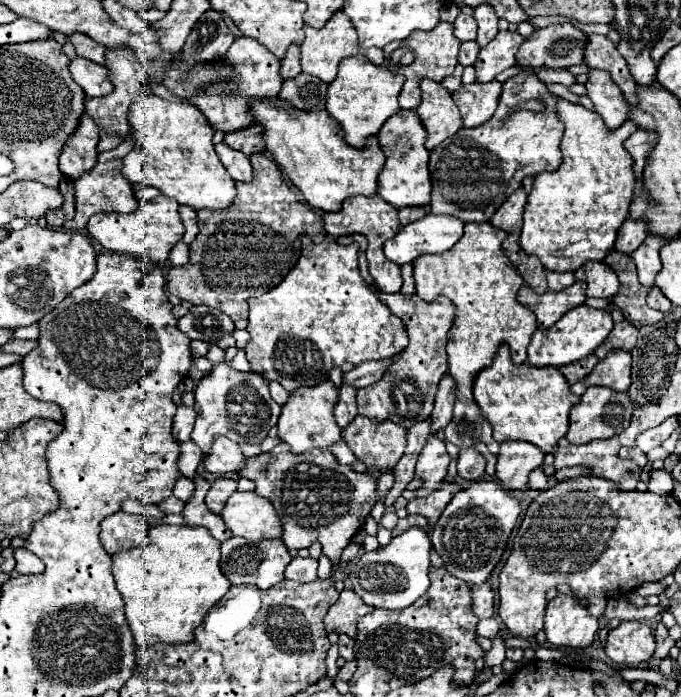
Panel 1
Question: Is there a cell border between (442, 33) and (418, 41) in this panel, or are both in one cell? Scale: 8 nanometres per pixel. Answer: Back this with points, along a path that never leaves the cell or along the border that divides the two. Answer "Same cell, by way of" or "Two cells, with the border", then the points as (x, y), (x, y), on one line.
Same cell, by way of (430, 38)

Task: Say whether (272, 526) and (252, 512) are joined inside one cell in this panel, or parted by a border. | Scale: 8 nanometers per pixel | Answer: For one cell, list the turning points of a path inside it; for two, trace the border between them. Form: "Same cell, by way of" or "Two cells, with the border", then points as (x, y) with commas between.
Same cell, by way of (258, 526)

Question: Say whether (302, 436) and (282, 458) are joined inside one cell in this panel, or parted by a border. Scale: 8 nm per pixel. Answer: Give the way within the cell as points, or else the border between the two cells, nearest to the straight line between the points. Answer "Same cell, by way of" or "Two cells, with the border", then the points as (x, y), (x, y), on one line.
Two cells, with the border (282, 441), (286, 442), (289, 445), (290, 451), (293, 451), (297, 454), (308, 451), (314, 451), (314, 449), (317, 448), (328, 449)

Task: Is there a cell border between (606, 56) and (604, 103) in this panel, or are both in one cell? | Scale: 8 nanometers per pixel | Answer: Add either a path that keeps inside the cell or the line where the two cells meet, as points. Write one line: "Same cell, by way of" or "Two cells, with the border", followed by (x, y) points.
Two cells, with the border (590, 68), (600, 68), (609, 72), (613, 82), (621, 89), (628, 103)

